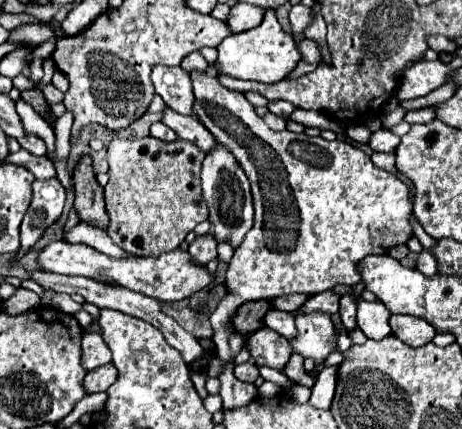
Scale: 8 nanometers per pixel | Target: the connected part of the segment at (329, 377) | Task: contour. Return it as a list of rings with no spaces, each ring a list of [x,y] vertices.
[[[325,367],[313,385],[309,403],[317,409],[329,409],[335,393],[335,381],[337,381],[337,367]]]

